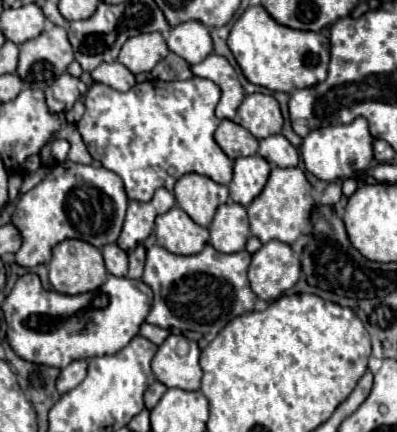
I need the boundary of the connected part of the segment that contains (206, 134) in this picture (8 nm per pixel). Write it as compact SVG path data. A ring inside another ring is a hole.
M188 78L176 82L148 80L132 86L128 92L110 90L110 86L94 84L86 94L86 112L78 122L78 130L84 138L84 144L90 156L114 174L118 174L124 182L126 194L130 200L150 202L154 190L164 186L168 190L174 188L176 180L188 172L196 172L212 178L218 184L230 184L232 180L232 160L222 152L222 148L214 142L214 130L220 120L214 114L214 108L220 100L220 88L204 78Z

